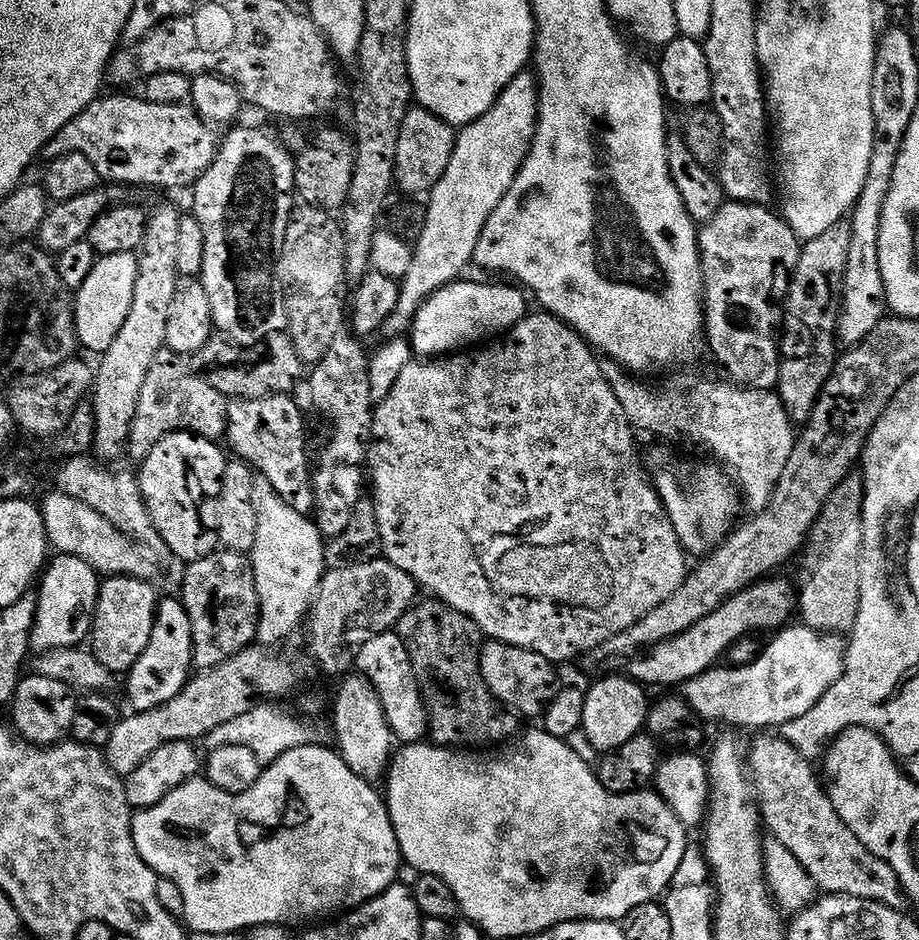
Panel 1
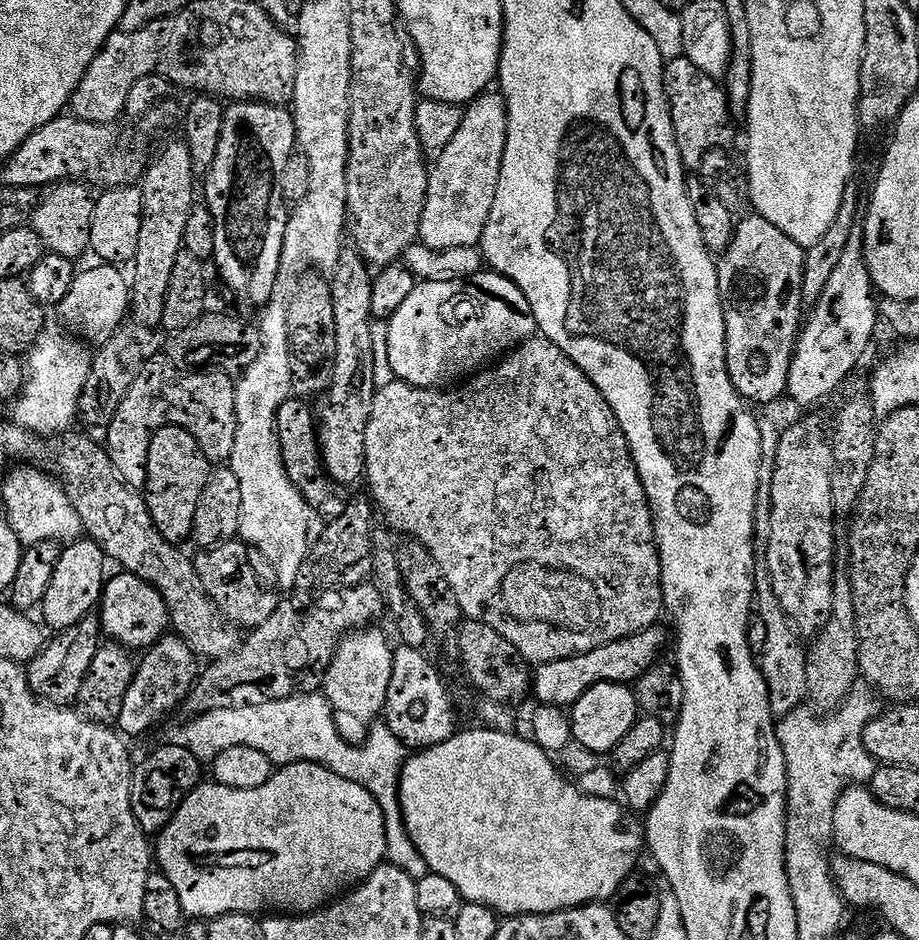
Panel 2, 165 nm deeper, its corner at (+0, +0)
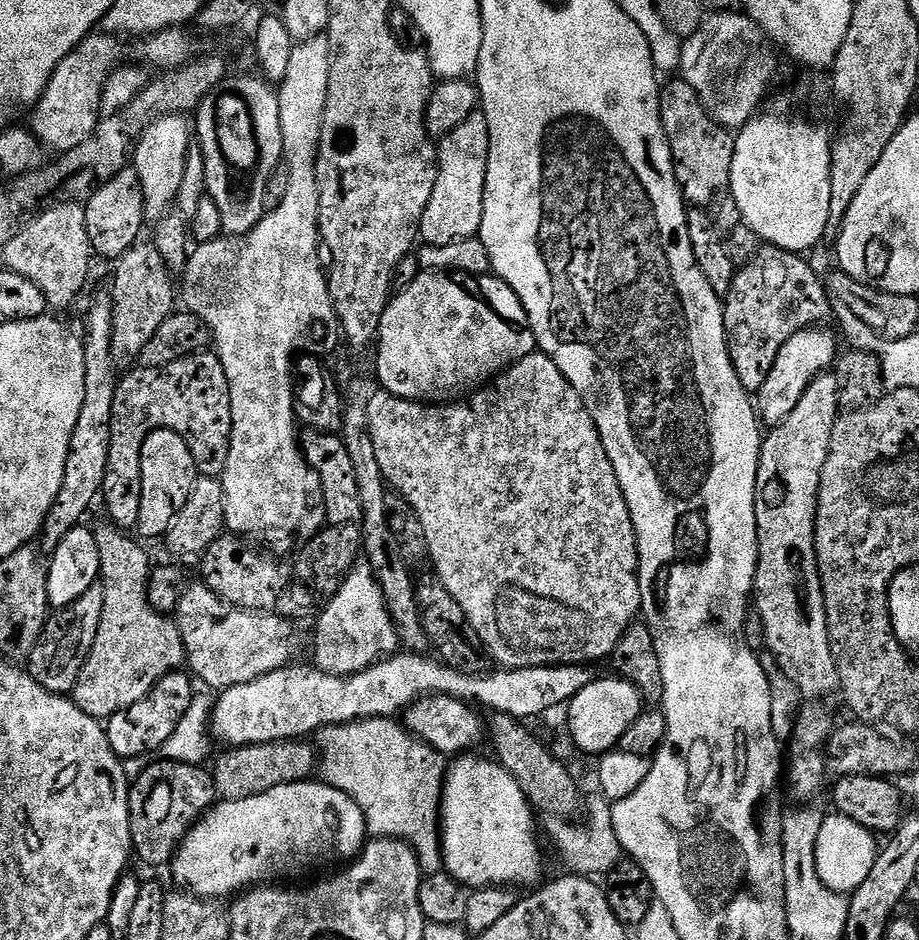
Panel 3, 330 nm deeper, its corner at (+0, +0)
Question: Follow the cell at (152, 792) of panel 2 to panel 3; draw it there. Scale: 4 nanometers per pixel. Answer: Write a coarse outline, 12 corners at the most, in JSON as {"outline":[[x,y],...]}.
{"outline":[[164,758],[135,777],[135,855],[175,857],[217,803],[211,771]]}

